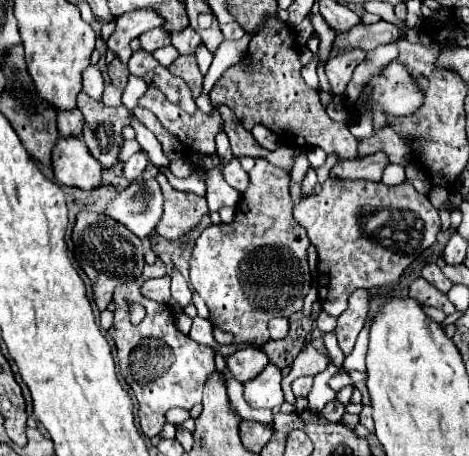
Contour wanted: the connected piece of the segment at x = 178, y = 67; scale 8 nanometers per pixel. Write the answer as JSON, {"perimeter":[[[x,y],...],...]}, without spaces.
{"perimeter":[[[178,57],[170,65],[170,69],[172,69],[172,73],[176,73],[178,77],[182,77],[188,83],[188,87],[192,89],[194,97],[198,97],[202,93],[202,79],[204,77],[202,77],[202,73],[200,73],[194,57]]]}

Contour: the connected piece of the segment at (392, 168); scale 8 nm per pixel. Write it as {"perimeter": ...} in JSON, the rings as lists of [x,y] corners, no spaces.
{"perimeter":[[[386,165],[384,173],[382,173],[382,183],[384,185],[398,185],[398,183],[404,183],[406,181],[406,173],[404,173],[404,167],[402,165]]]}

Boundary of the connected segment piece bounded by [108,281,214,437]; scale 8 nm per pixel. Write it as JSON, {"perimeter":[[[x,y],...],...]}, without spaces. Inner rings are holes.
{"perimeter":[[[130,281],[118,285],[114,295],[114,323],[108,329],[108,335],[114,339],[118,367],[124,381],[136,395],[138,401],[138,417],[140,427],[146,437],[154,437],[160,433],[164,421],[164,413],[172,407],[182,407],[190,411],[194,405],[202,403],[202,389],[208,381],[208,375],[214,371],[214,351],[212,347],[200,345],[188,335],[180,333],[168,305],[142,297],[140,281]],[[126,301],[138,301],[146,307],[146,317],[140,325],[132,325],[128,319]]]}

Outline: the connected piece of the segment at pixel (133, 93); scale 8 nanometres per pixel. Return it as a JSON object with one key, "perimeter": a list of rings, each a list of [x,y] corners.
{"perimeter":[[[130,75],[128,85],[124,89],[124,97],[122,97],[124,105],[128,109],[134,109],[138,105],[138,99],[146,93],[146,89],[148,89],[148,85],[144,85],[144,81],[140,81],[136,75]]]}

